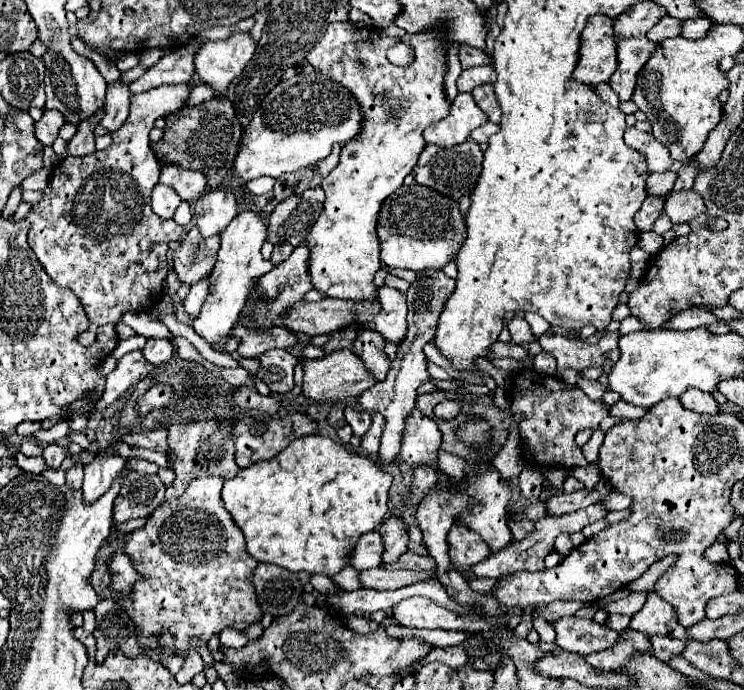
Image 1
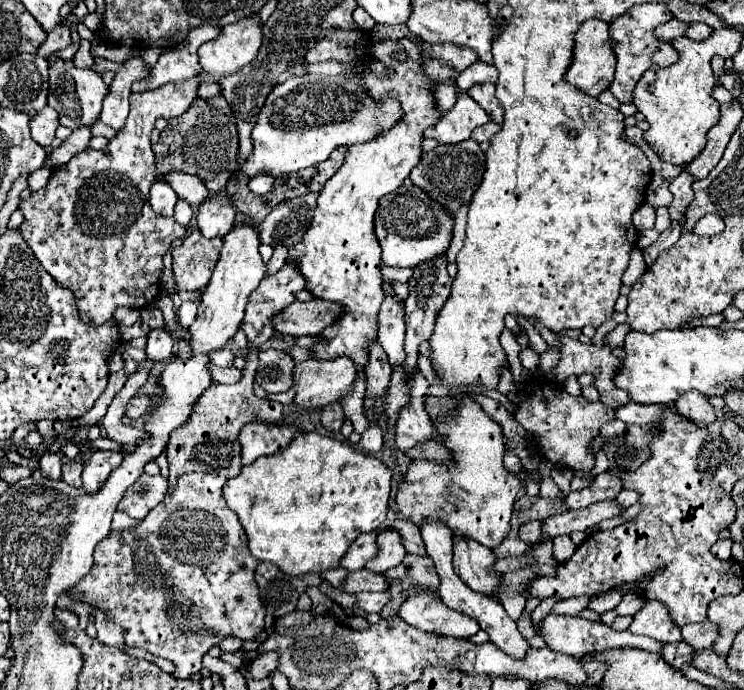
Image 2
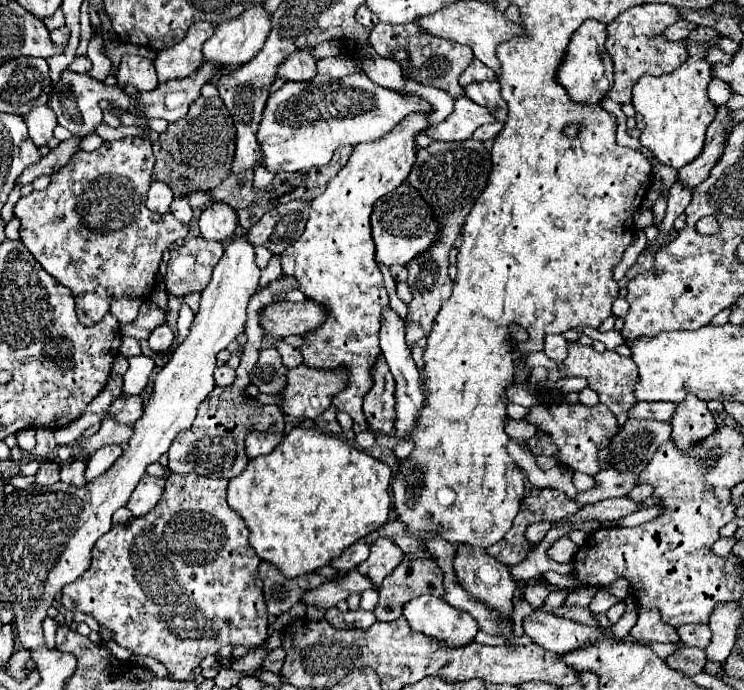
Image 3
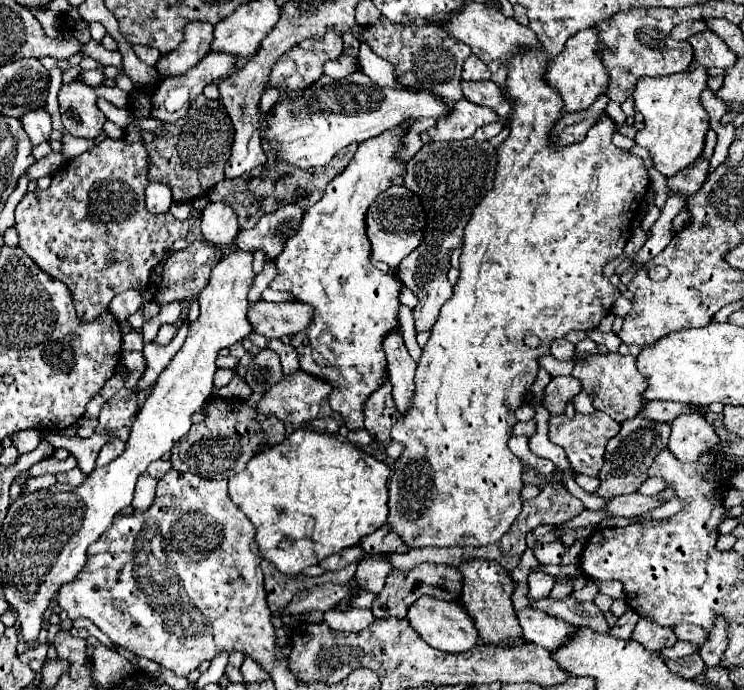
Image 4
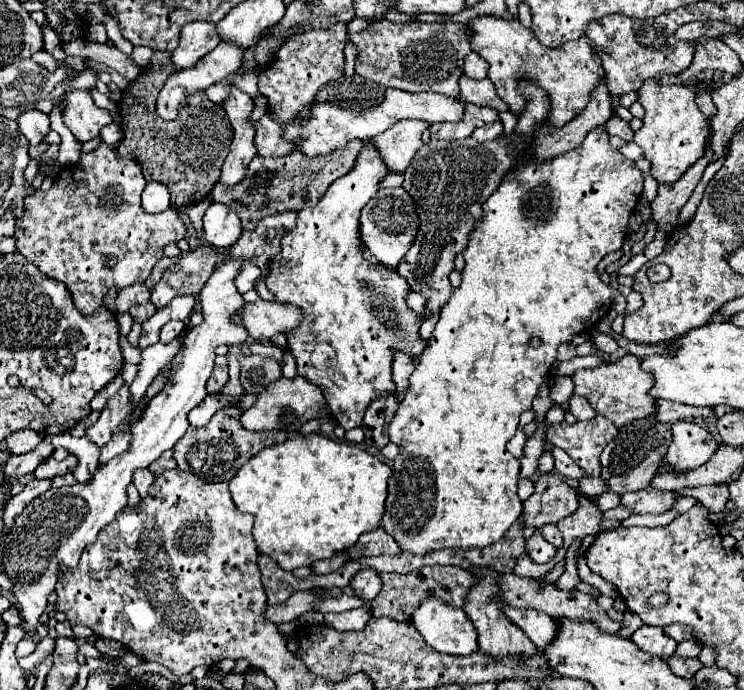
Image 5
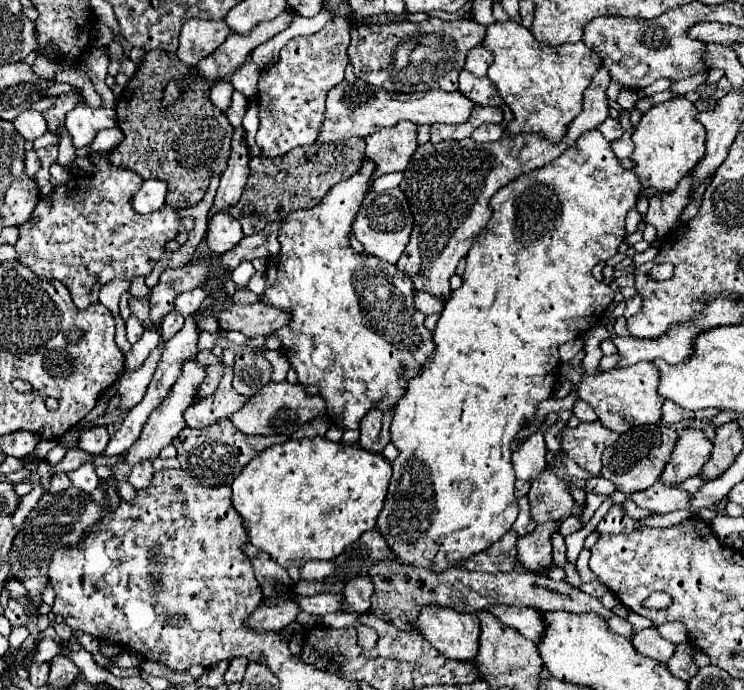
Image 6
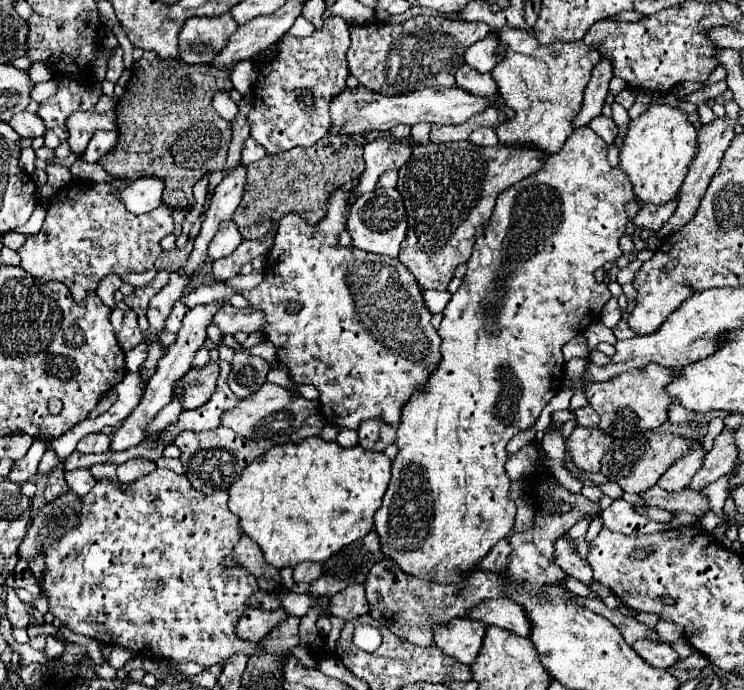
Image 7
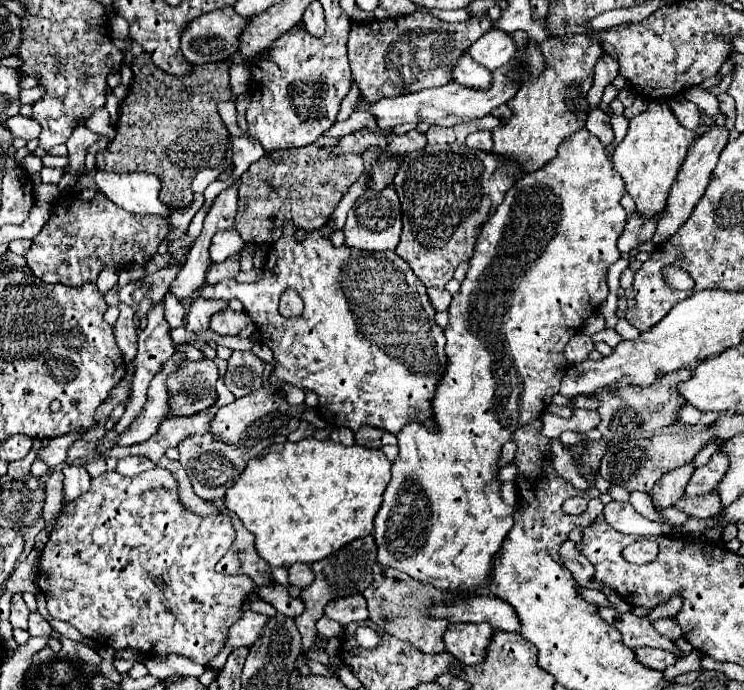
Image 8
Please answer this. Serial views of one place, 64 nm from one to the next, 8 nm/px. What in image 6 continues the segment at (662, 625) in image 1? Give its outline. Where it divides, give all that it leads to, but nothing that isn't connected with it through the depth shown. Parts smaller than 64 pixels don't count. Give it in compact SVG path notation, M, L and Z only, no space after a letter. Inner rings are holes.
M646 628L636 632L636 636L632 636L632 644L640 654L650 656L662 664L666 664L676 650L676 644L664 640L656 628Z

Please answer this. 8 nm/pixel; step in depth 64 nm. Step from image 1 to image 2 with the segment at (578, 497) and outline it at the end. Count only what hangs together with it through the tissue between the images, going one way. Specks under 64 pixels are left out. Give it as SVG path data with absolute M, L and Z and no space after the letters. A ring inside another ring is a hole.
M598 474L592 486L578 492L570 492L560 500L564 506L568 506L568 510L574 510L574 508L586 508L600 500L612 500L618 496L620 490L622 486L618 478L612 478L612 474Z

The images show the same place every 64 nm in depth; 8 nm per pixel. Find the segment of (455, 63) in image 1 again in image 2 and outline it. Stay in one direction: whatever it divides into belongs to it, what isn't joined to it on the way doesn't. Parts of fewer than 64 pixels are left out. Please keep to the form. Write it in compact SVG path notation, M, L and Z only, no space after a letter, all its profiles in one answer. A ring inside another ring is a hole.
M446 80L446 82L434 86L434 98L436 98L438 110L448 112L454 106L456 98L458 98L458 90L456 90L456 86L452 82L448 84L448 80Z

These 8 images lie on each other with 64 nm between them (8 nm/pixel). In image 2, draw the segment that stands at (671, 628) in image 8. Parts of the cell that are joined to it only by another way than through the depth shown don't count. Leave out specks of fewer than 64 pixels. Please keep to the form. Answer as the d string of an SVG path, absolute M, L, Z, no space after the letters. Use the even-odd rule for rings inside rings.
M704 620L704 622L698 622L698 624L688 624L688 626L682 628L682 638L692 648L712 646L718 636L720 636L720 626L710 622L710 620Z

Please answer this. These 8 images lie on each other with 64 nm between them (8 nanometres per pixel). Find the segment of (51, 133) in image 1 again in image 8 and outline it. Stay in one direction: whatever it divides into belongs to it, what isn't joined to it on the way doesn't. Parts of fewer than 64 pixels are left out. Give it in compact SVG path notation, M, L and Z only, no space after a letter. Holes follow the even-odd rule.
M20 114L8 118L6 126L10 128L10 132L12 132L14 136L24 138L24 140L34 140L34 138L38 138L38 136L40 136L40 130L42 130L42 126L40 126L34 118L24 118L24 116L20 116Z

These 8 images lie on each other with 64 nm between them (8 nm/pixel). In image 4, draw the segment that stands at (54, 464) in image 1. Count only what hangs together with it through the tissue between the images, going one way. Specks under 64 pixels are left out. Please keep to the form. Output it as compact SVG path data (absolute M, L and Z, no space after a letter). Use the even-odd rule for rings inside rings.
M44 474L44 476L38 476L38 478L30 478L26 492L48 488L48 486L54 486L54 484L56 484L56 474Z

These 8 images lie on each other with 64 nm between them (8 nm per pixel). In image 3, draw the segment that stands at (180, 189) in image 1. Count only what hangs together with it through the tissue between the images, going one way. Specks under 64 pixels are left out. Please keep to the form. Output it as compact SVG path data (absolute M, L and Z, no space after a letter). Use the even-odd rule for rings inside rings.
M190 190L186 194L186 198L188 198L188 202L190 202L192 208L204 208L210 202L210 194L204 192L204 190Z

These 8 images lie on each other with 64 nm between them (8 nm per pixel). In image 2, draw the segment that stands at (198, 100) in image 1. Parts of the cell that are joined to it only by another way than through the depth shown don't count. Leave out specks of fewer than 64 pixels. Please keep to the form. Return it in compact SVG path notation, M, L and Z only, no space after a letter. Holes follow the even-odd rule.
M204 80L200 86L198 86L198 98L200 100L210 100L214 98L216 94L220 94L220 86L212 80Z

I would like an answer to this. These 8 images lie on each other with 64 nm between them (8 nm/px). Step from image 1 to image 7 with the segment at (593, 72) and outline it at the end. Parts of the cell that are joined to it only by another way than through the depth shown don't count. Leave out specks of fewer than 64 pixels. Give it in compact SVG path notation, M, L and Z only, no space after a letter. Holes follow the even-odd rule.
M504 26L492 30L504 46L502 60L492 68L492 78L498 84L500 96L506 106L514 110L514 118L502 122L496 132L502 144L534 144L544 152L558 152L566 138L572 134L572 120L580 112L582 92L600 54L584 42L556 42L542 46L524 28Z

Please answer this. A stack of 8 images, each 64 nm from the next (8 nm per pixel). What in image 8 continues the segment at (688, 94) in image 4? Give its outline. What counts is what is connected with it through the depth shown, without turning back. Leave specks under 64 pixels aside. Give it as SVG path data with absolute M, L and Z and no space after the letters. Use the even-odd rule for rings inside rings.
M658 100L650 102L646 112L630 120L626 138L614 150L612 166L624 178L626 190L634 198L638 212L642 216L652 216L666 208L666 200L670 196L672 184L676 182L680 166L694 138L696 132L684 128L666 102L658 102Z

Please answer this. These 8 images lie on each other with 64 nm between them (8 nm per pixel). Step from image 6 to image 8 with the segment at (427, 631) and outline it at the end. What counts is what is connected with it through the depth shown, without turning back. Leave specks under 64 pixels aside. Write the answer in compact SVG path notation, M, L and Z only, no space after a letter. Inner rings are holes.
M452 622L452 628L448 628L444 634L444 648L462 664L470 666L484 660L492 632L494 630L488 624Z

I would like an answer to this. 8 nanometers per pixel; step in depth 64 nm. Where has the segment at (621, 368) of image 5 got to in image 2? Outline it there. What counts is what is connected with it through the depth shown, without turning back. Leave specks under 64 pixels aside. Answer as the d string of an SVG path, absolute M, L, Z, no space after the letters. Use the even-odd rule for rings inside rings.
M560 336L560 344L558 344L556 350L560 352L560 362L558 362L558 366L546 375L547 380L552 380L552 382L564 382L564 378L570 376L570 374L576 374L576 376L578 376L578 374L582 374L582 372L590 372L590 374L594 374L594 378L596 378L596 380L594 380L594 386L598 388L600 400L602 400L604 404L616 408L616 406L622 406L624 402L630 400L630 398L628 398L628 392L624 392L624 390L620 390L620 388L616 388L616 386L612 384L612 374L616 374L616 366L620 364L620 360L612 354L612 348L610 348L608 344L604 344L604 346L582 344L580 340L572 340L572 338Z

